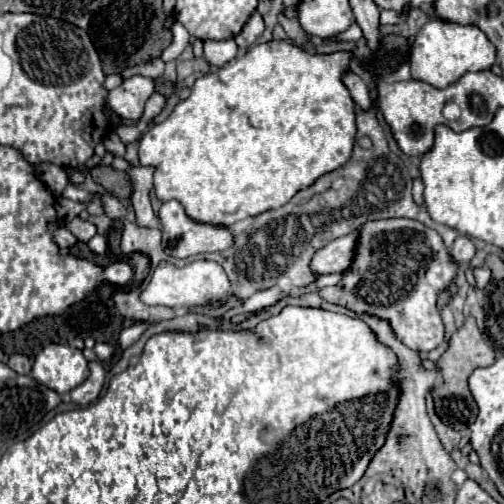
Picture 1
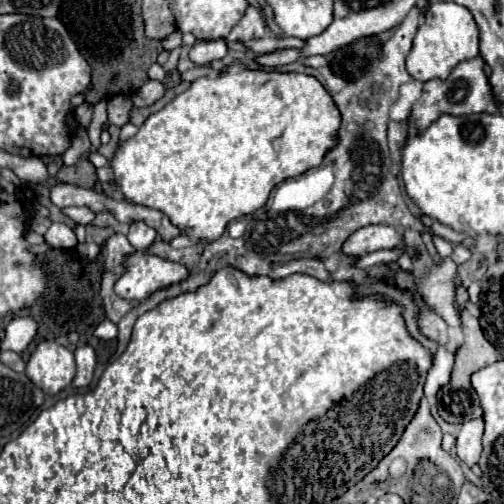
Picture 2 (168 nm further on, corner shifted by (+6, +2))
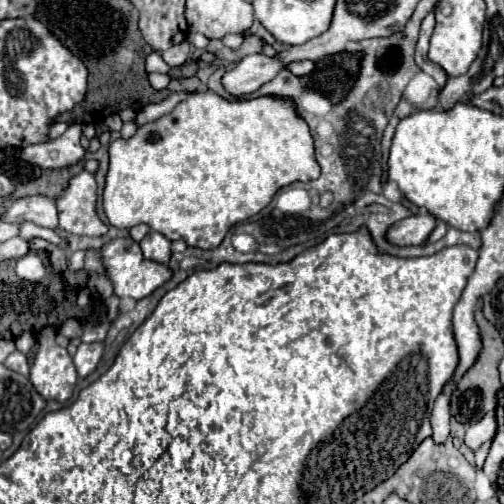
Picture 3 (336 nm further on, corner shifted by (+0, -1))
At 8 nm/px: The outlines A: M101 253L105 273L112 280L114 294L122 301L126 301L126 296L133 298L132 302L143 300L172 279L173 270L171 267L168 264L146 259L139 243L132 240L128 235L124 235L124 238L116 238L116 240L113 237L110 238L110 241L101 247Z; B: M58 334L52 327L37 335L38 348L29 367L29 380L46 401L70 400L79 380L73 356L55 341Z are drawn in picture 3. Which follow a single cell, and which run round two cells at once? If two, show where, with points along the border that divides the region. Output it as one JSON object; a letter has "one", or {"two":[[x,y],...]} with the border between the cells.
{"A":"one","B":"one"}

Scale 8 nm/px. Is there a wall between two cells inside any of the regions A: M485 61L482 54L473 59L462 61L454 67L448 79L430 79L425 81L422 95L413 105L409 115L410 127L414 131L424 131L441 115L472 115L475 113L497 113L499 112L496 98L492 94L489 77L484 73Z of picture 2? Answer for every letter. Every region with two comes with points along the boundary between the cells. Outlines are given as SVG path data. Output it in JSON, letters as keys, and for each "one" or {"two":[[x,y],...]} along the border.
{"A":"one"}

